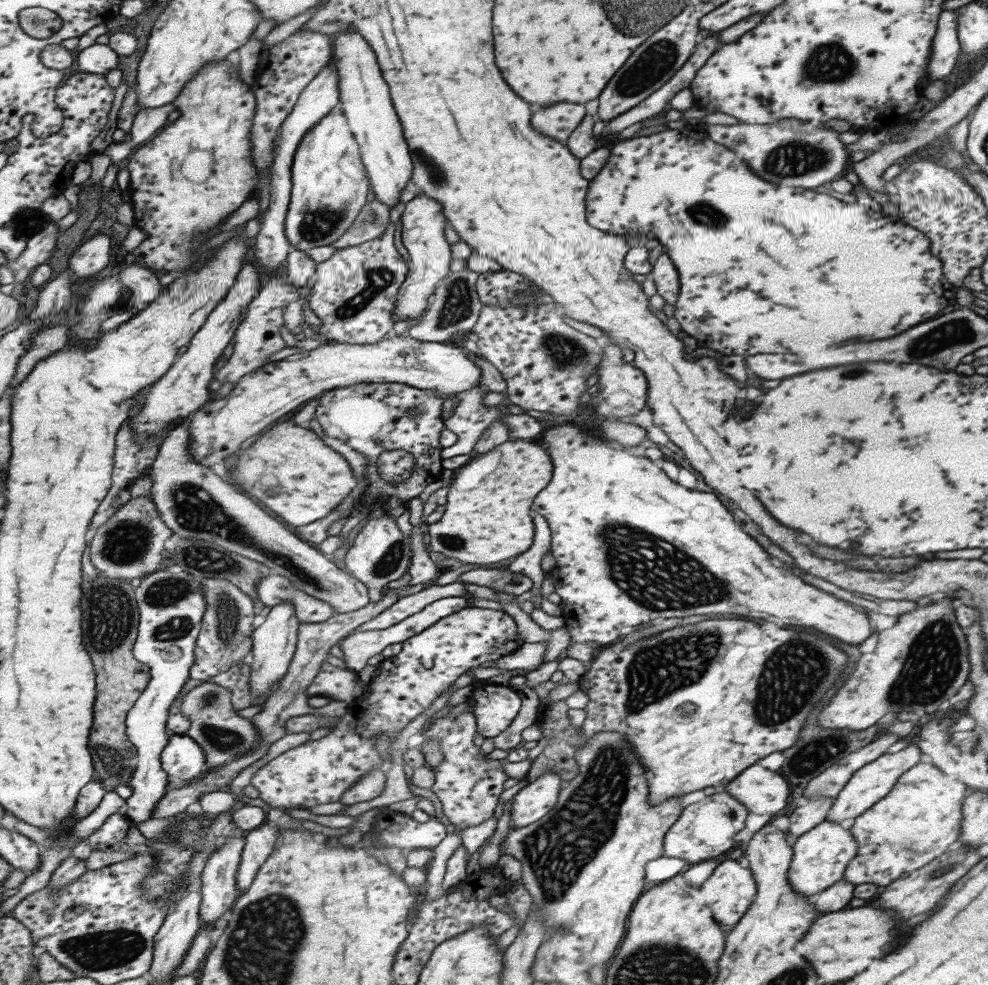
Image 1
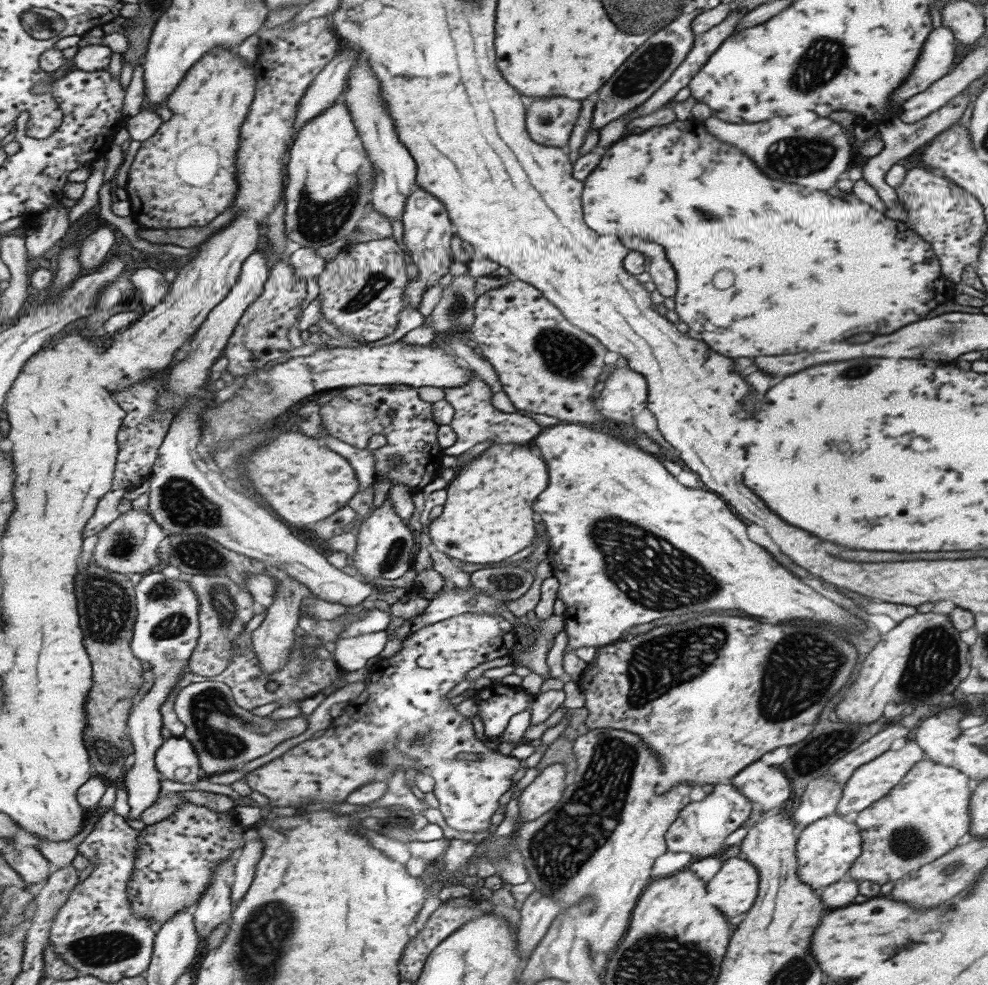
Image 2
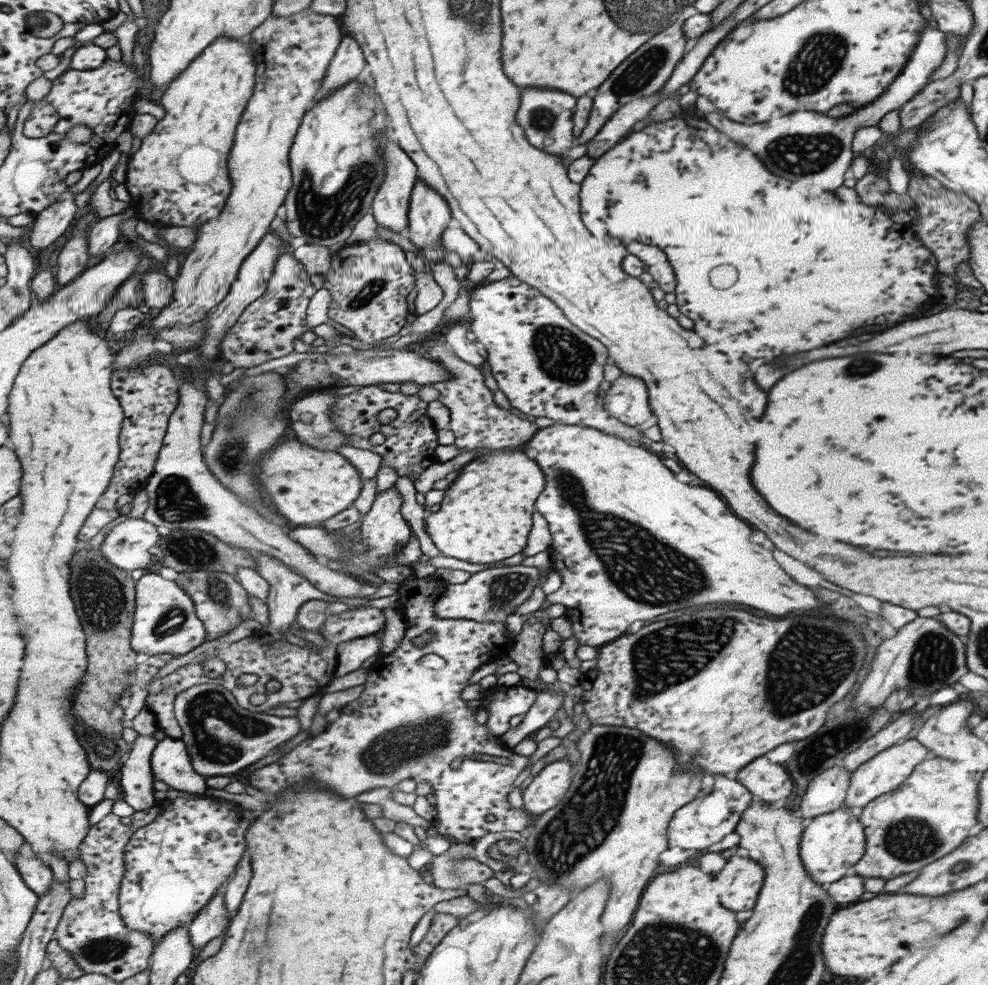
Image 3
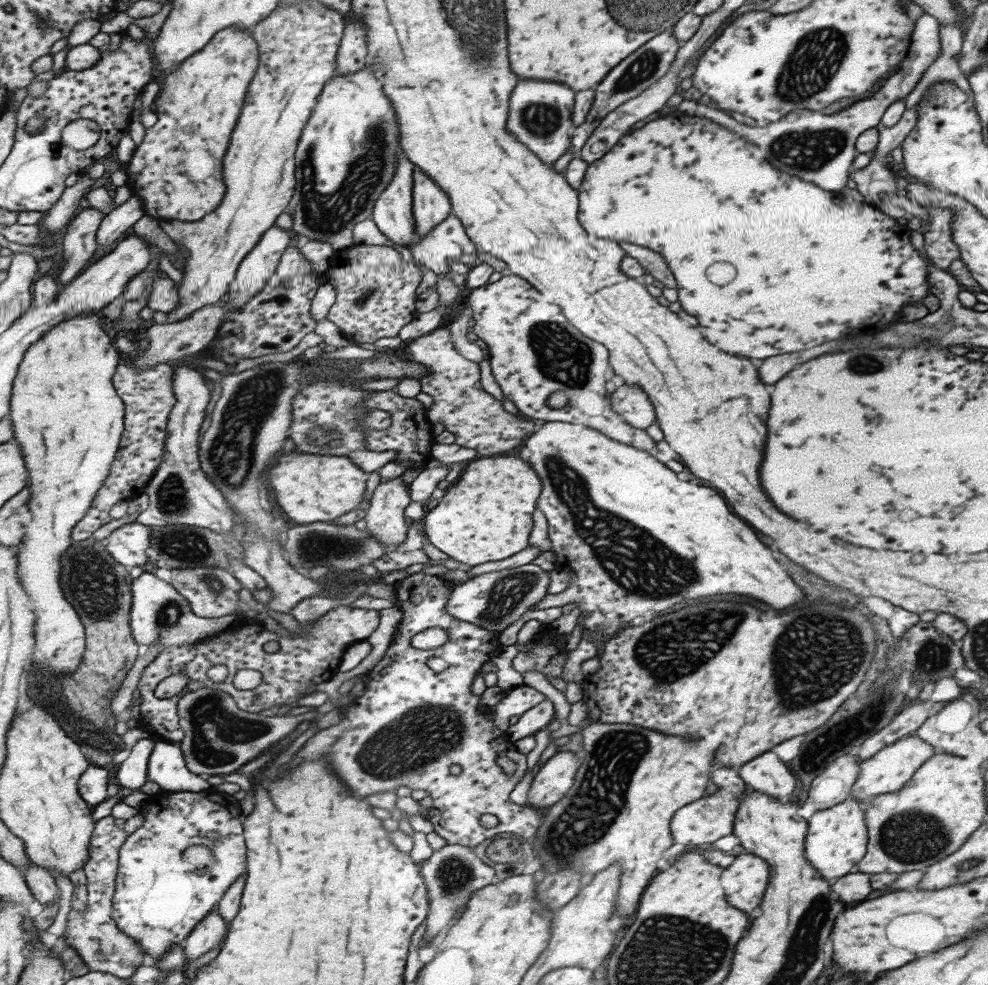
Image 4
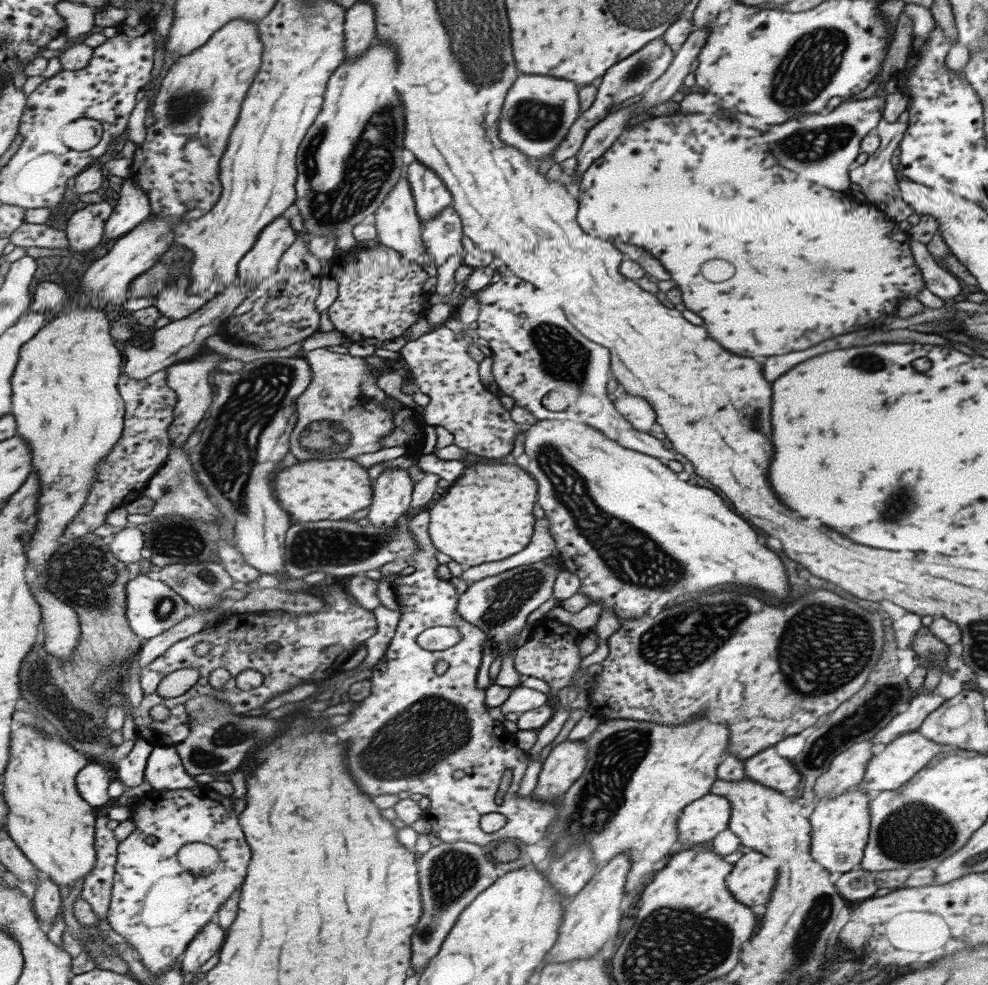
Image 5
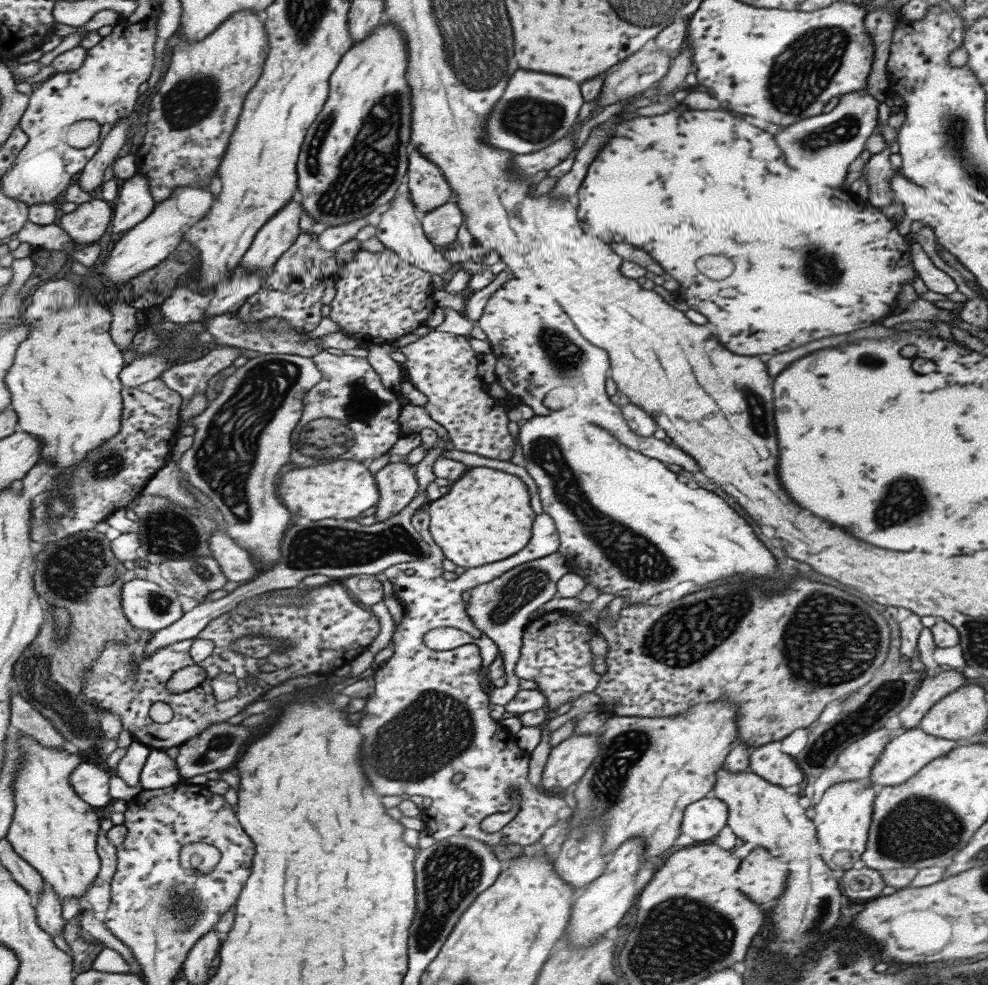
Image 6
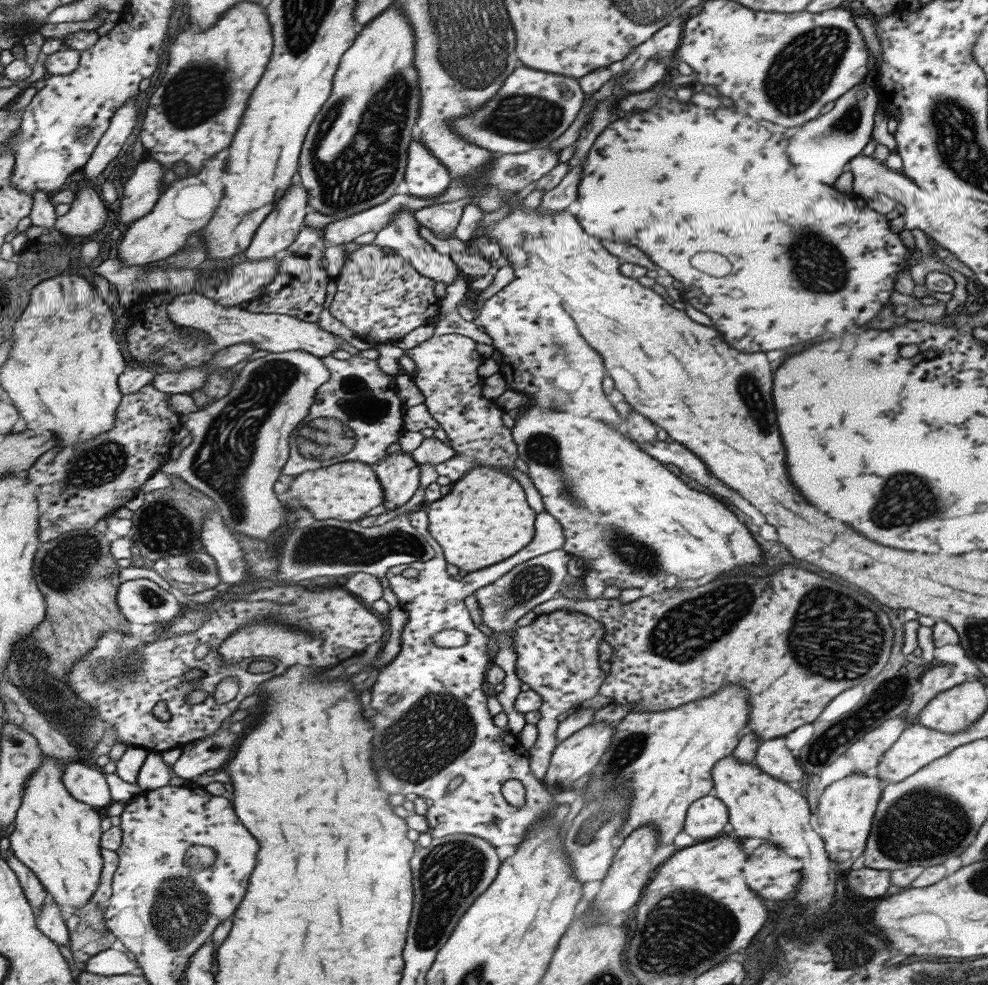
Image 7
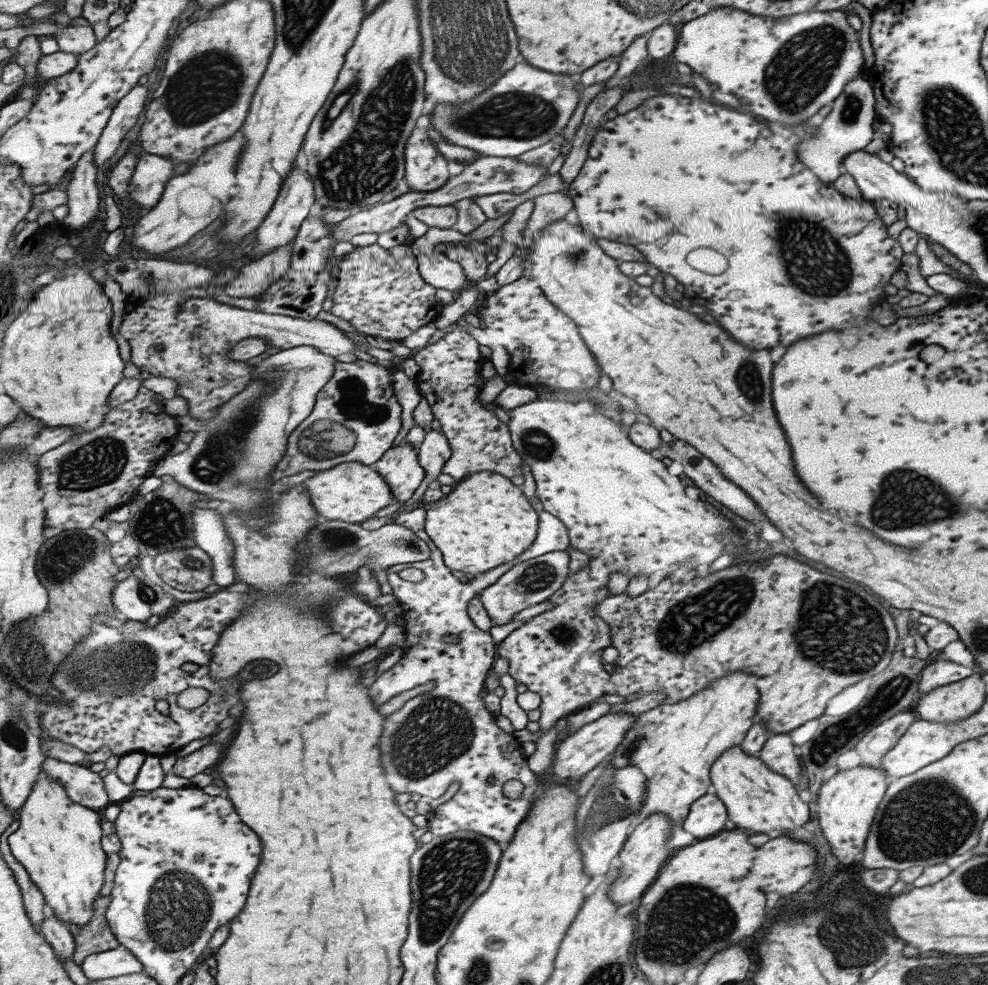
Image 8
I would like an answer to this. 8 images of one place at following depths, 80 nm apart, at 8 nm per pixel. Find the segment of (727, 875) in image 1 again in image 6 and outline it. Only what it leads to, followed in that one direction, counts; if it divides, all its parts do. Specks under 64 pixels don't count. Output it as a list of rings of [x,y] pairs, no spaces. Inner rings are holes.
[[[755,847],[747,854],[747,860],[741,860],[735,876],[739,882],[737,890],[741,890],[751,902],[763,904],[781,896],[788,869],[781,858],[774,857],[767,849]]]

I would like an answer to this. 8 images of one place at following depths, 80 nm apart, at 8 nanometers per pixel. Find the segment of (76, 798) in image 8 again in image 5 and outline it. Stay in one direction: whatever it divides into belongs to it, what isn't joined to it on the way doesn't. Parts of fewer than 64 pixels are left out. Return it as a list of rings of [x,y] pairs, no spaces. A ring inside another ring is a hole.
[[[100,762],[89,763],[85,766],[77,775],[76,781],[82,797],[91,806],[102,807],[113,803],[109,797],[111,776]]]

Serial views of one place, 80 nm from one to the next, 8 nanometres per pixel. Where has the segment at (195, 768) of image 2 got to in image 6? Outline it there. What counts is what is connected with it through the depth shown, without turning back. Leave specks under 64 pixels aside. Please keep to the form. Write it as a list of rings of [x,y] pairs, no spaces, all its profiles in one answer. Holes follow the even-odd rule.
[[[152,749],[140,779],[142,787],[147,790],[187,784],[176,759],[167,756],[165,749]]]

